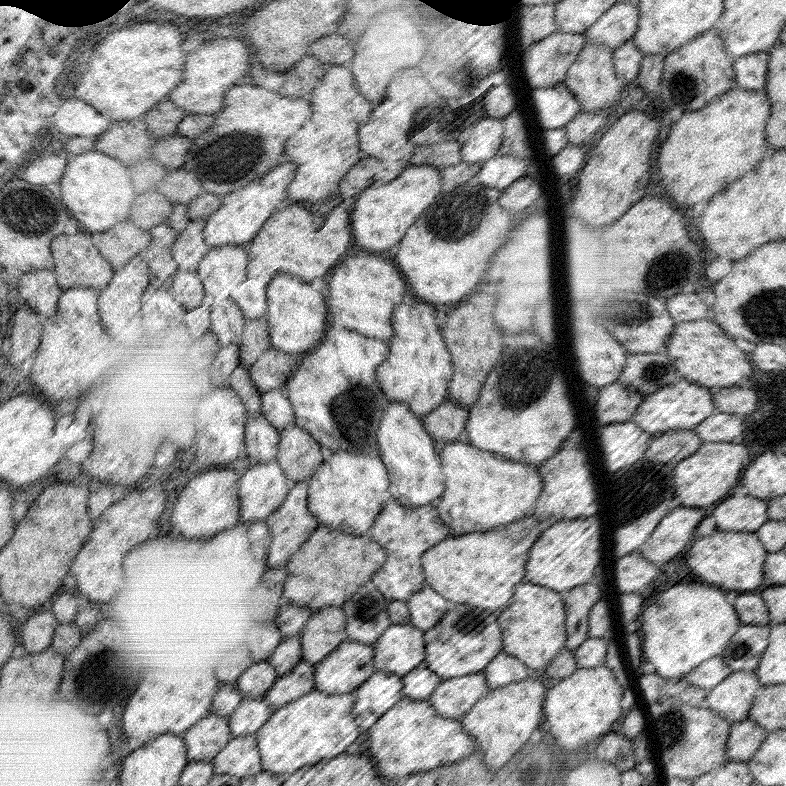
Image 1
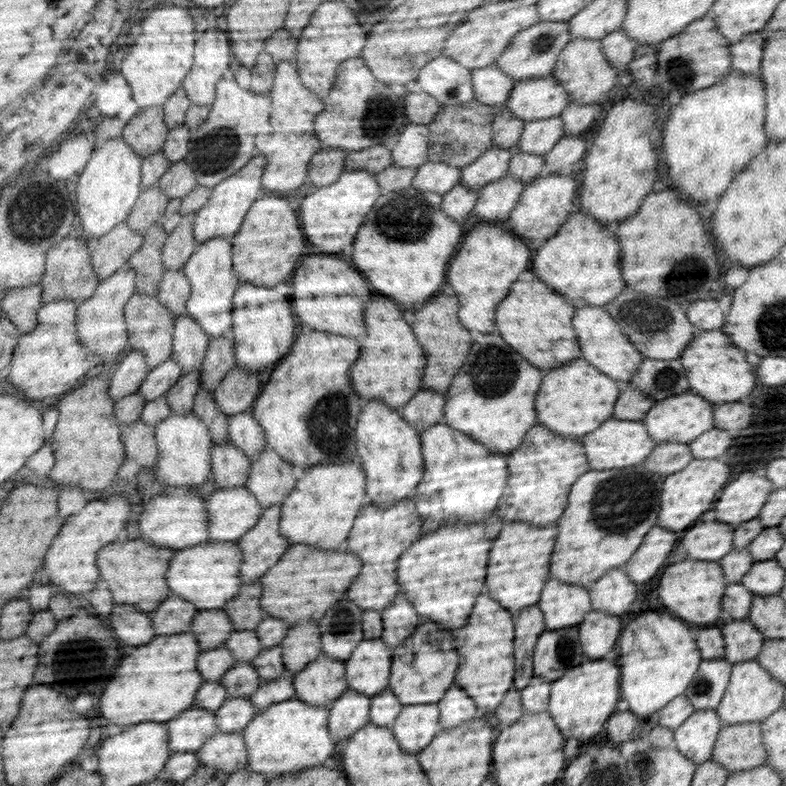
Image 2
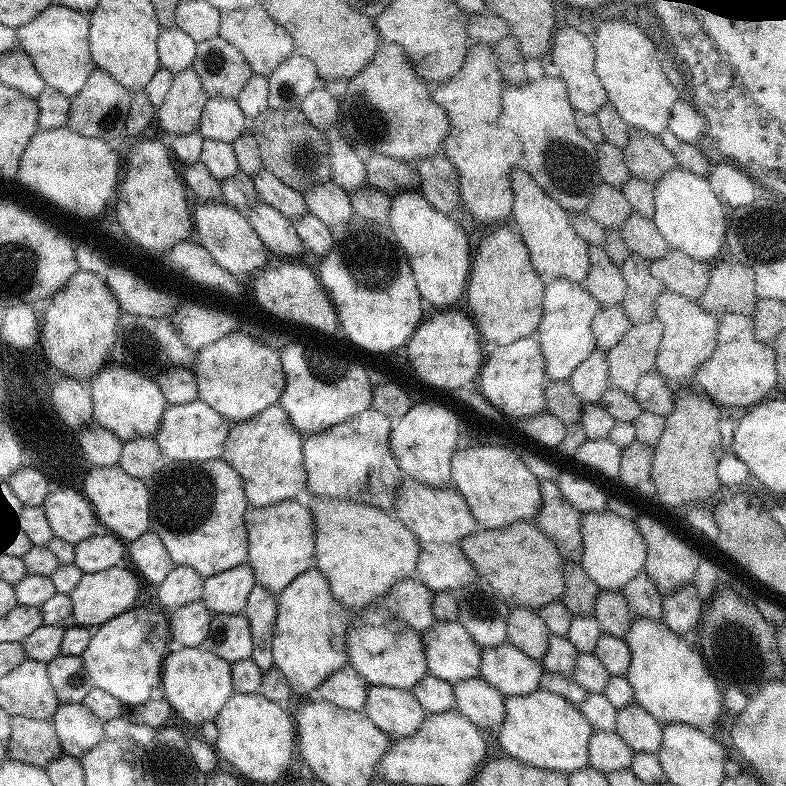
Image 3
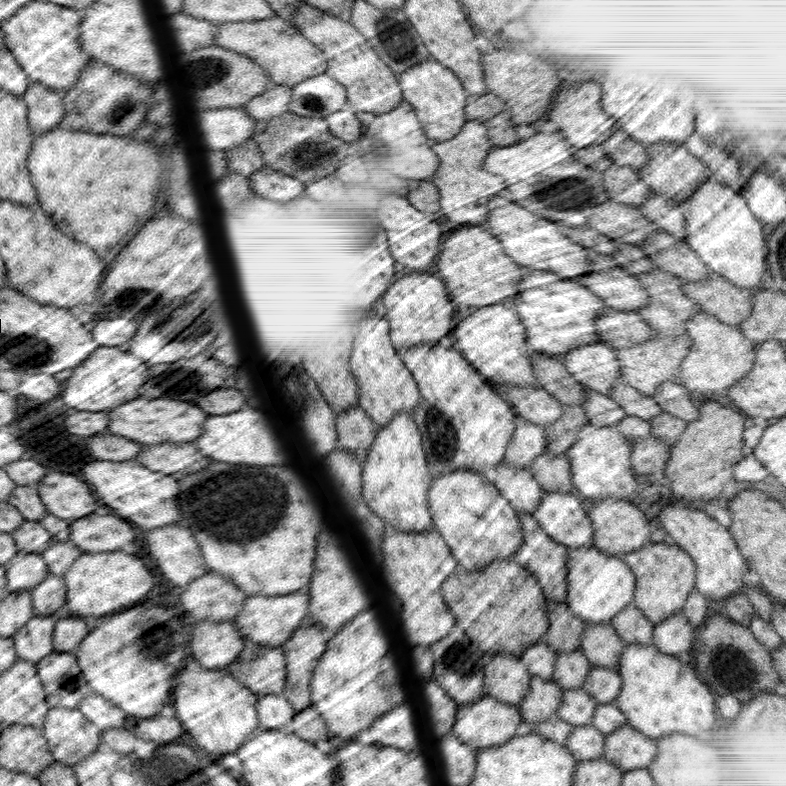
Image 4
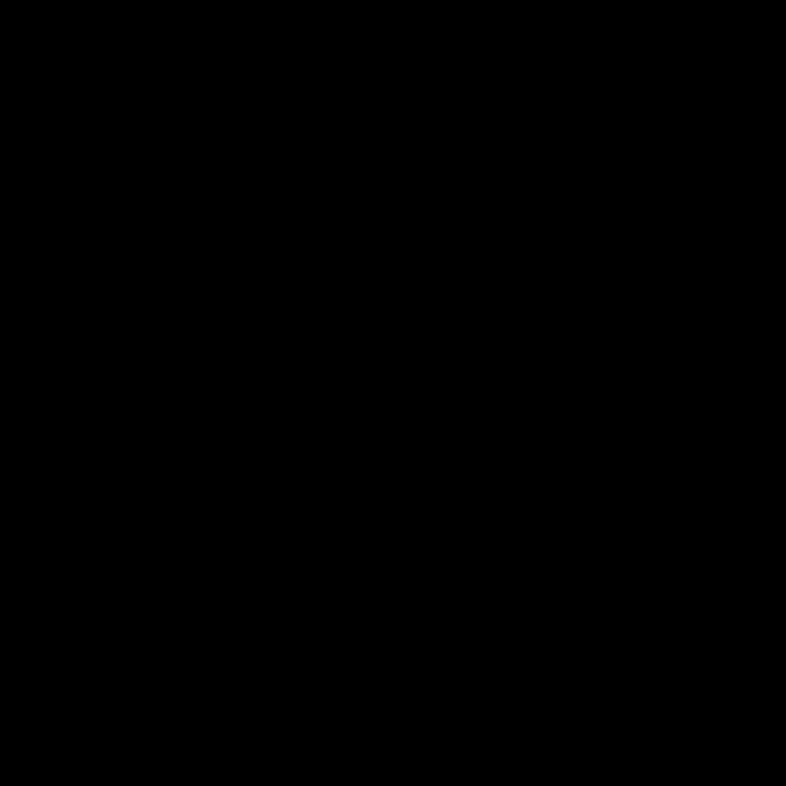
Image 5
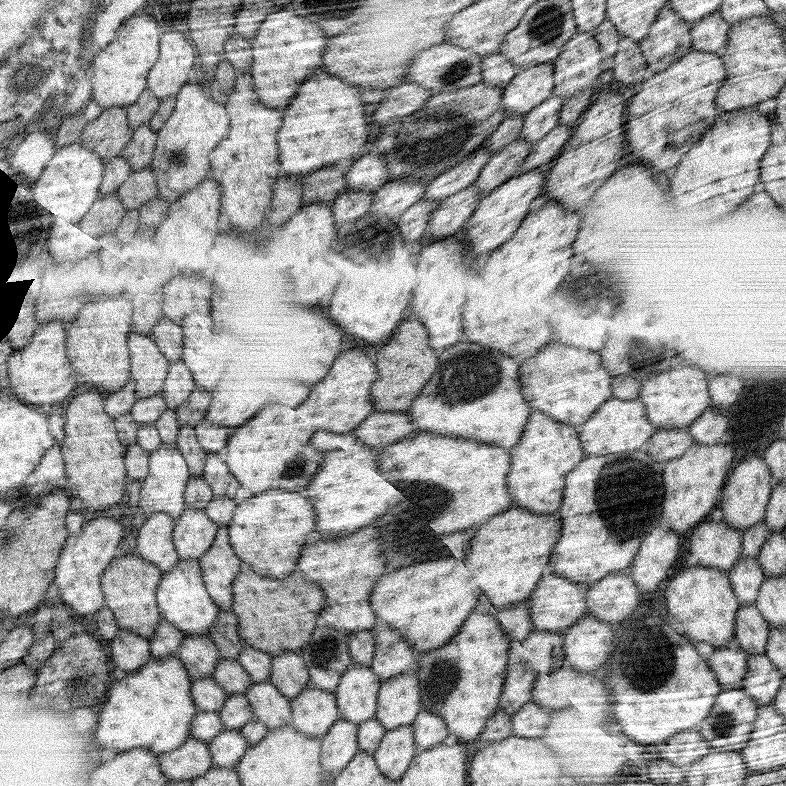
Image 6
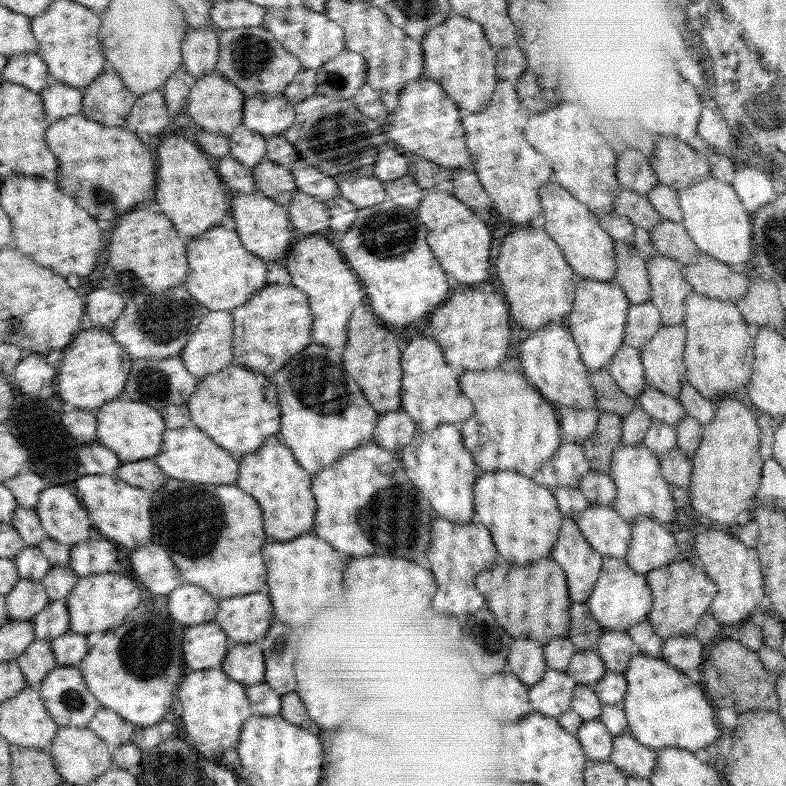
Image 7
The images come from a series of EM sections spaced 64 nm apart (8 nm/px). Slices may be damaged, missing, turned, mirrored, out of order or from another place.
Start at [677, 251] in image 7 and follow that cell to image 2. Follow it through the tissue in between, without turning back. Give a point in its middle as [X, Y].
[149, 207]

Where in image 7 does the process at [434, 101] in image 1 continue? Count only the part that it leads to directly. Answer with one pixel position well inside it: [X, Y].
[425, 122]

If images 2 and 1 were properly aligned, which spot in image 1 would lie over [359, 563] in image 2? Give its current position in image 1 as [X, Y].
[378, 557]

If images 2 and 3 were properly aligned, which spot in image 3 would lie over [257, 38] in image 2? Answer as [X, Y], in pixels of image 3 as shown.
[513, 19]

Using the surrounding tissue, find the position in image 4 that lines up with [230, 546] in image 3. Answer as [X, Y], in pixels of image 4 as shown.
[286, 567]

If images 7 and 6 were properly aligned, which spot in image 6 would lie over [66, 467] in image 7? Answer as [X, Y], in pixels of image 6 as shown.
[737, 438]

